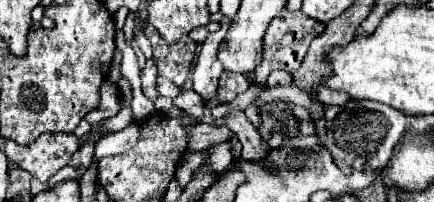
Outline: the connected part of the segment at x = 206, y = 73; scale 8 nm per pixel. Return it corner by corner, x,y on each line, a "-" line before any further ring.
224,17
222,19
222,29
214,35
210,35
210,39
206,39
202,43
202,51
198,55
198,61
192,67
192,89
204,99
210,101
214,99
218,93
218,77
224,71
222,63
218,61
216,53
218,53
218,45
226,35
226,29
230,25
232,19

